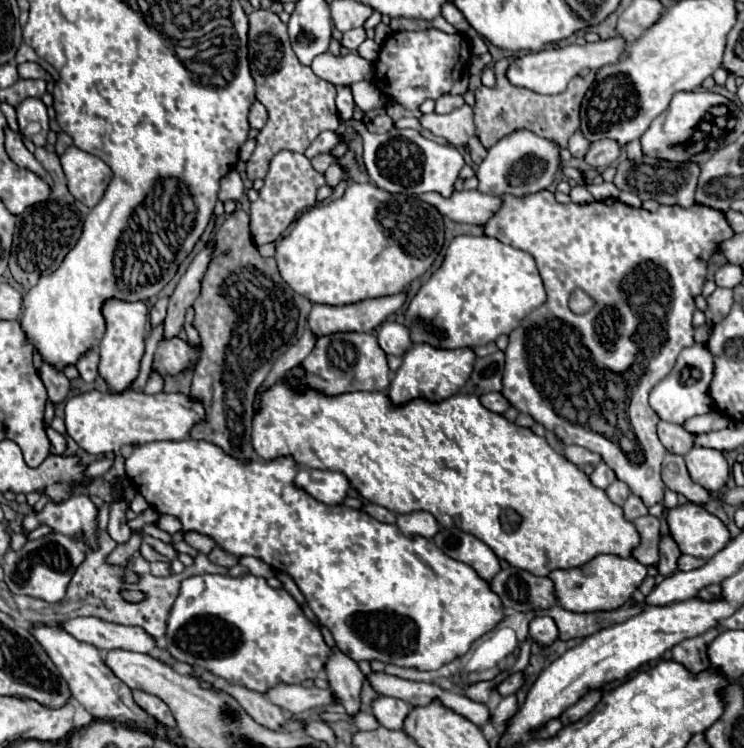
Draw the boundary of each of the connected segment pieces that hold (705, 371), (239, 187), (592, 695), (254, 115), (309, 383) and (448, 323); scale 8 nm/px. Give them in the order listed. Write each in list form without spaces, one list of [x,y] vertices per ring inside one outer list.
[[[696,343],[692,347],[682,349],[674,369],[670,371],[670,377],[664,377],[652,389],[650,407],[656,411],[656,415],[662,421],[670,421],[670,423],[684,423],[686,419],[690,419],[694,415],[704,415],[704,413],[712,411],[714,403],[708,395],[708,385],[712,381],[712,375],[714,375],[714,361],[712,361],[710,351],[706,349],[706,345]]]
[[[230,171],[228,175],[222,177],[220,181],[220,191],[218,191],[218,199],[224,203],[224,201],[238,201],[240,197],[244,195],[244,185],[242,185],[242,179],[238,175],[238,171]]]
[[[590,691],[590,693],[586,693],[586,697],[582,697],[578,703],[574,703],[570,709],[566,709],[566,711],[562,713],[562,717],[560,717],[562,725],[570,725],[570,723],[580,721],[582,717],[586,717],[586,715],[594,709],[594,705],[600,701],[600,697],[602,697],[600,691]]]
[[[254,101],[248,119],[250,119],[250,127],[254,127],[254,129],[262,129],[266,125],[268,113],[266,113],[266,109],[264,109],[264,105],[260,101]]]
[[[332,333],[318,337],[312,353],[302,361],[306,369],[304,379],[290,379],[300,389],[314,387],[324,395],[340,395],[350,391],[386,391],[390,387],[390,369],[386,353],[382,353],[372,333]]]
[[[460,235],[448,245],[442,267],[410,301],[404,325],[410,329],[414,343],[474,349],[510,333],[532,309],[544,303],[546,291],[530,253],[504,245],[494,237]]]

